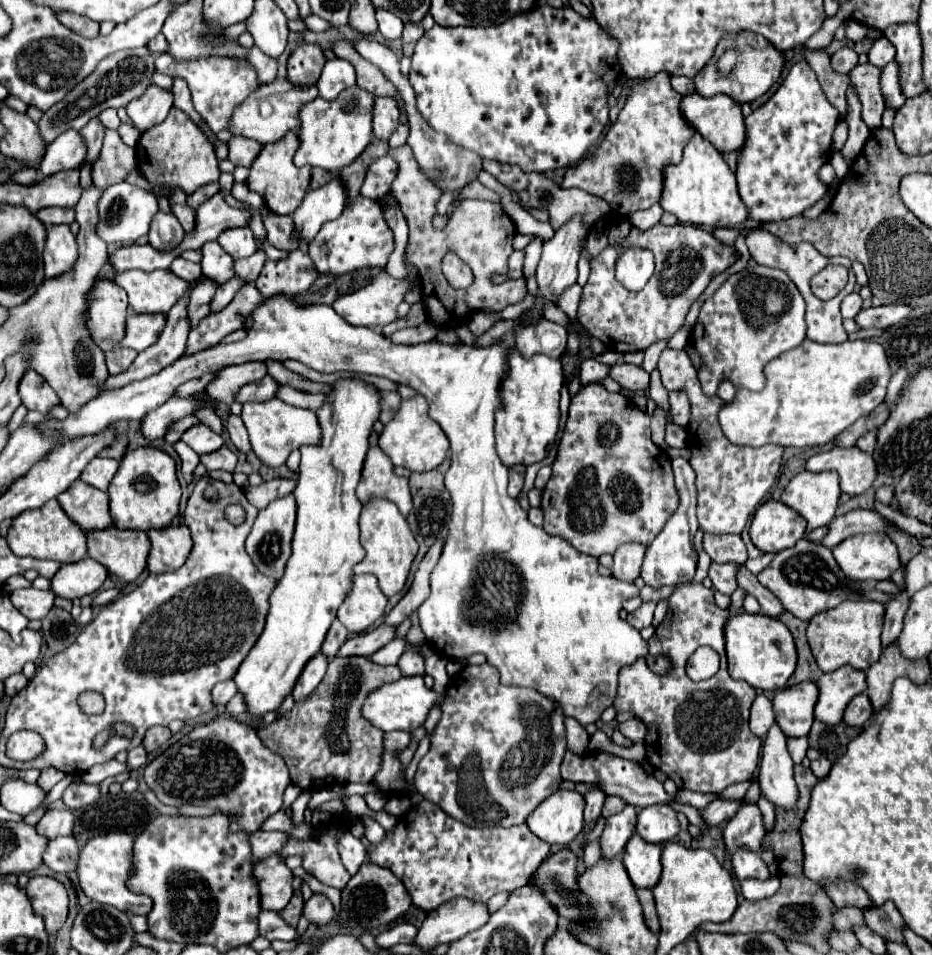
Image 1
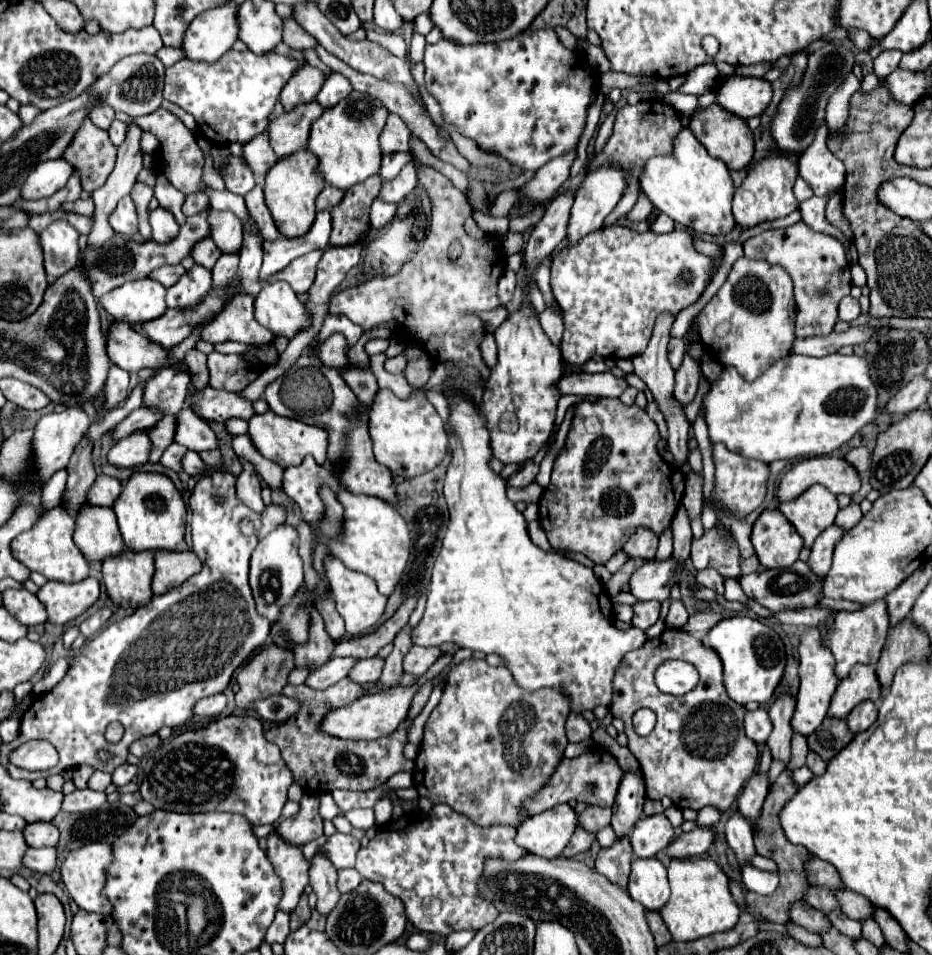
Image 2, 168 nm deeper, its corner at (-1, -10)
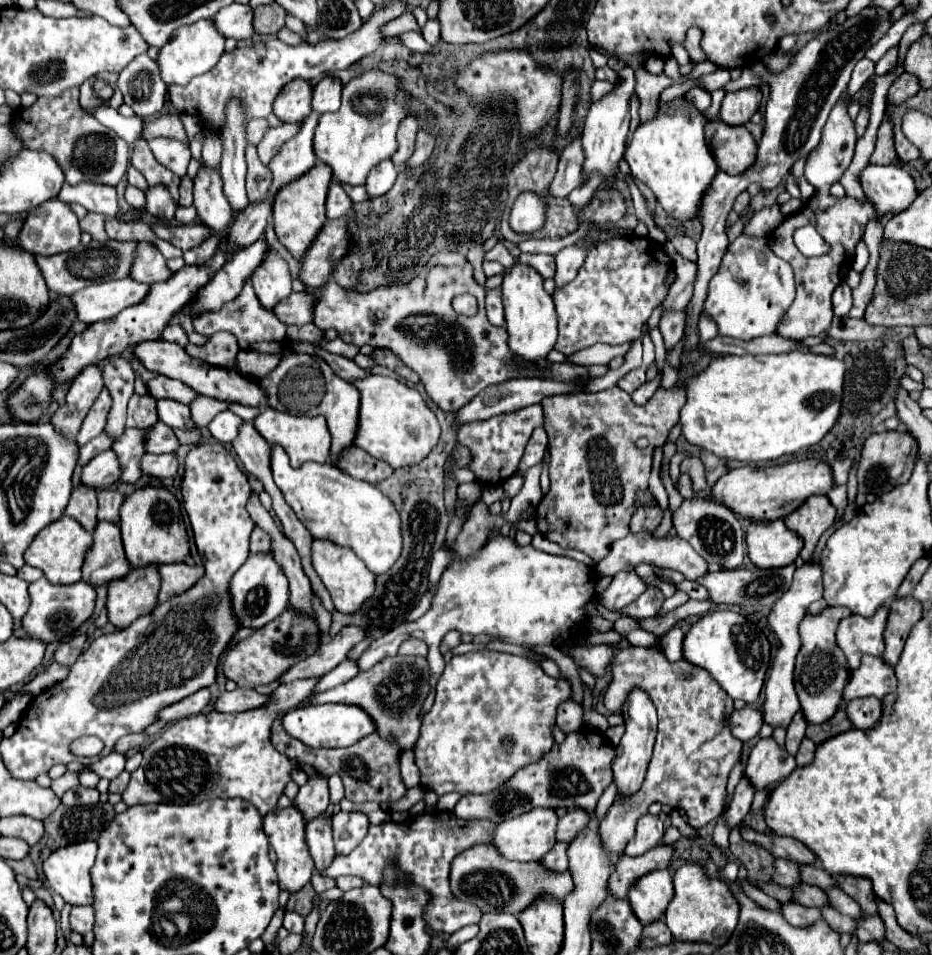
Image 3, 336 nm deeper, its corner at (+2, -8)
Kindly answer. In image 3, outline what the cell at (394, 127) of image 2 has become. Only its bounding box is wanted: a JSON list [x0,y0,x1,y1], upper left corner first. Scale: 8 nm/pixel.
[393,115,421,167]

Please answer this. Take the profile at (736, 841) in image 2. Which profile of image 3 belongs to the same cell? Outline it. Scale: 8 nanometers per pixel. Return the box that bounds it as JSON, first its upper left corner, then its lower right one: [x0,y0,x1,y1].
[727,775,755,827]

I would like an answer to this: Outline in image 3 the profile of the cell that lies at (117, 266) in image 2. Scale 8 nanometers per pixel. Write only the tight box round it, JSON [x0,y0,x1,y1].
[33,239,135,297]

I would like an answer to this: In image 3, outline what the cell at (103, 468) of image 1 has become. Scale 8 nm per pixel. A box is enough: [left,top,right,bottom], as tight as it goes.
[97,491,123,523]

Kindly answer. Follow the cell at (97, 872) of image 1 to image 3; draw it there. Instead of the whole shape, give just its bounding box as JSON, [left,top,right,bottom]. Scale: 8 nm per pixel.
[43,841,97,905]

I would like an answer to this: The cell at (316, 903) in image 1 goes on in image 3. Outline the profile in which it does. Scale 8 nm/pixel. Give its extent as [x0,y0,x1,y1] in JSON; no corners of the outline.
[307,813,335,871]

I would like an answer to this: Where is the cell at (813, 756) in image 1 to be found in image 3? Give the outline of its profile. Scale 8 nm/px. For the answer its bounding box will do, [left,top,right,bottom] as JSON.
[795,737,815,767]

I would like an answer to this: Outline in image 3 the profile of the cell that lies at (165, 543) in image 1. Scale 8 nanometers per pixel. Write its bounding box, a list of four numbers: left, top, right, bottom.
[159,563,203,603]

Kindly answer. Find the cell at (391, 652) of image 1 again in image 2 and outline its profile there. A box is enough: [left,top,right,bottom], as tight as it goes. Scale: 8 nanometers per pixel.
[350,657,384,685]

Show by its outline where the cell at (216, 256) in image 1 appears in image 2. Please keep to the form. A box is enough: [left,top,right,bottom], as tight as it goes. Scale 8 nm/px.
[192,237,222,267]

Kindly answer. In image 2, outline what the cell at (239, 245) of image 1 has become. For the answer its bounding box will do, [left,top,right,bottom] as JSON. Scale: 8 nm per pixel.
[208,209,242,251]

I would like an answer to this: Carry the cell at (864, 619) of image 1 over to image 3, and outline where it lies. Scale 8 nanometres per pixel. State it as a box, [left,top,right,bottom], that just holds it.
[837,605,889,669]

